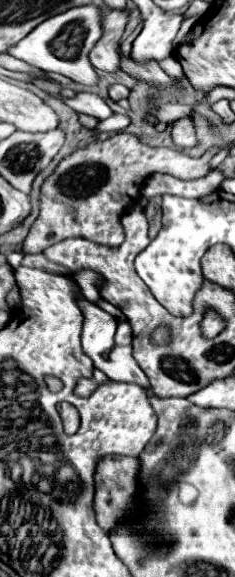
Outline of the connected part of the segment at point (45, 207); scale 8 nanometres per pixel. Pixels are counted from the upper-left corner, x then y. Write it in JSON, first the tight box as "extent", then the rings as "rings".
{"extent":[23,132,217,254],"rings":[[[119,132],[107,140],[95,140],[69,156],[65,156],[51,176],[45,178],[39,194],[39,216],[31,224],[23,244],[23,254],[39,254],[45,248],[67,240],[87,238],[105,246],[119,246],[125,240],[121,214],[125,214],[135,200],[129,194],[141,194],[149,176],[161,172],[181,180],[201,178],[209,172],[209,160],[217,152],[211,148],[201,158],[191,158],[175,148],[153,148],[143,144],[137,136]]]}

